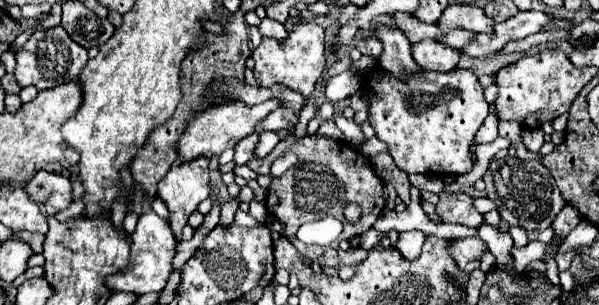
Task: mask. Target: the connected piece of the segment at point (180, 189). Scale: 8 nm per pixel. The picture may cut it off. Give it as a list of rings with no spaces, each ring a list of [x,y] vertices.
[[[193,160],[191,164],[177,164],[159,182],[159,198],[167,204],[171,216],[167,218],[177,242],[181,230],[197,206],[209,198],[209,160]]]

